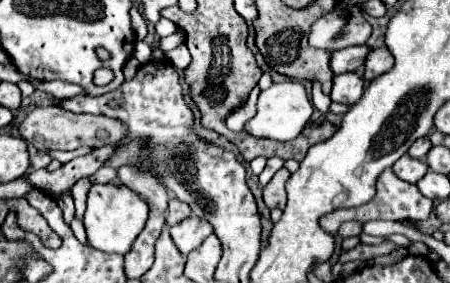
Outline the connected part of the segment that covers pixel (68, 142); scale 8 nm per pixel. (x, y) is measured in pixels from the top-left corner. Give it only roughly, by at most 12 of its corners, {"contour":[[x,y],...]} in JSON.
{"contour":[[35,108],[19,134],[37,150],[115,144],[125,124]]}

